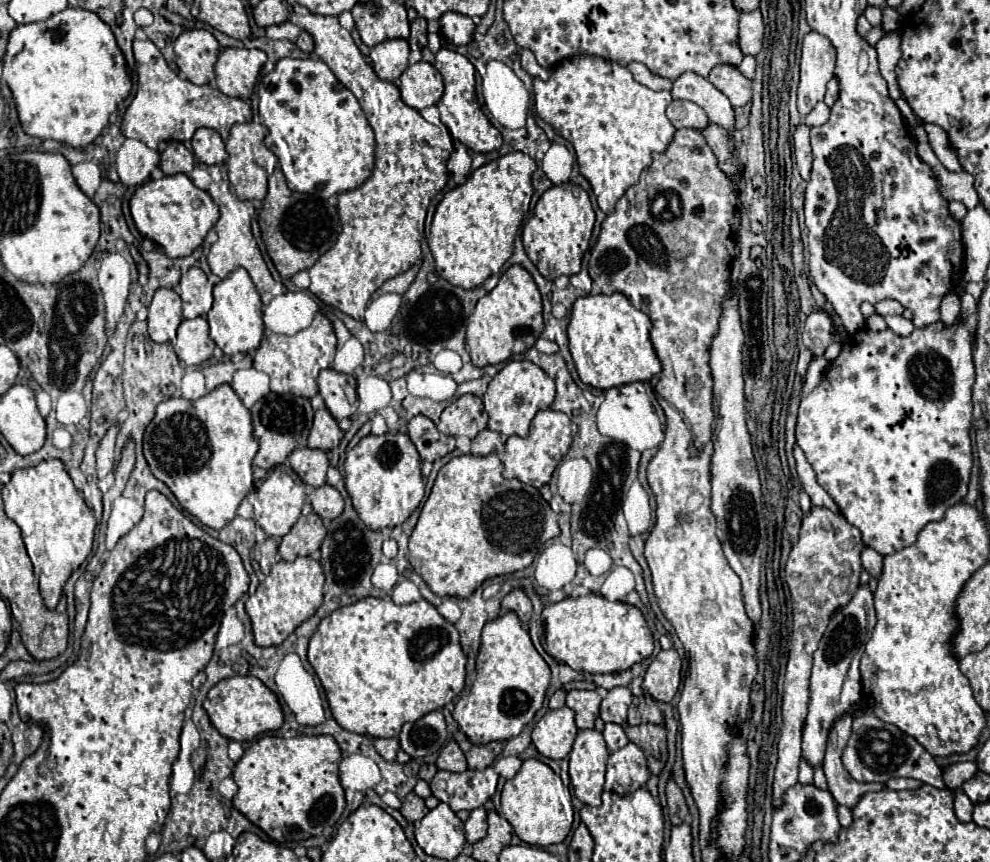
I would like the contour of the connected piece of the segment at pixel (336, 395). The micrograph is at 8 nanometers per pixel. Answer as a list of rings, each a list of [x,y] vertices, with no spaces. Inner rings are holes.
[[[322,370],[318,376],[320,396],[326,402],[326,408],[336,420],[350,418],[358,407],[357,397],[346,397],[345,386],[348,385],[348,375],[336,370]]]

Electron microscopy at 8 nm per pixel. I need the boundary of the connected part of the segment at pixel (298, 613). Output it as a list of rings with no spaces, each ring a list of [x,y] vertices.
[[[296,558],[294,562],[280,560],[272,566],[272,572],[246,600],[246,612],[252,620],[256,646],[280,646],[304,620],[316,614],[324,596],[322,566],[312,558]]]

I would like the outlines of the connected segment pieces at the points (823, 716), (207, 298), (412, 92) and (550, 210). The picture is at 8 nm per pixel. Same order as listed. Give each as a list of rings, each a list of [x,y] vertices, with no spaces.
[[[860,586],[852,600],[832,614],[830,624],[820,640],[820,646],[814,654],[814,666],[810,676],[810,702],[808,716],[804,722],[802,734],[802,756],[806,758],[810,768],[818,768],[824,762],[824,750],[828,742],[828,732],[844,714],[852,710],[852,706],[862,698],[860,684],[860,658],[864,652],[864,644],[872,634],[876,624],[876,612],[872,604],[872,592],[868,586]]]
[[[190,268],[178,286],[178,294],[182,298],[184,318],[206,316],[212,308],[212,284],[200,268]]]
[[[416,62],[408,66],[400,76],[402,100],[414,110],[422,110],[426,106],[438,104],[442,92],[444,92],[442,76],[428,62]]]
[[[566,182],[548,188],[540,196],[534,214],[524,222],[522,242],[528,258],[534,262],[538,272],[546,280],[556,280],[562,274],[574,276],[580,272],[582,256],[590,248],[592,228],[594,228],[594,210],[590,206],[586,190],[582,190],[572,182]]]

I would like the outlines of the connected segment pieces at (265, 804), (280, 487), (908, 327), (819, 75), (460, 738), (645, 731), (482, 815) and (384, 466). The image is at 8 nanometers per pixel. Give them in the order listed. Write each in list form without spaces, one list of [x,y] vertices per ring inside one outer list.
[[[264,736],[256,740],[236,762],[232,778],[238,784],[238,792],[232,798],[232,804],[238,812],[242,812],[252,824],[262,828],[274,842],[286,846],[294,842],[304,842],[312,836],[320,836],[324,828],[332,828],[346,806],[344,788],[338,780],[338,764],[342,752],[340,746],[332,736],[294,736],[294,738],[280,738],[280,736]]]
[[[272,472],[256,490],[260,514],[256,522],[266,536],[282,538],[296,524],[306,502],[304,484],[294,482],[286,472]]]
[[[886,316],[884,320],[886,320],[888,328],[894,330],[896,334],[900,334],[900,336],[908,336],[914,330],[912,320],[906,320],[904,316]]]
[[[808,32],[802,42],[800,58],[800,86],[798,86],[798,112],[802,118],[824,100],[826,84],[834,76],[836,50],[830,40],[818,32]]]
[[[460,730],[454,732],[452,736],[458,742],[460,750],[464,752],[470,770],[484,770],[484,768],[492,766],[492,762],[498,756],[498,750],[502,752],[502,744],[498,741],[488,743],[484,746],[474,746],[472,742],[468,742],[468,738]]]
[[[644,724],[644,726],[626,726],[626,736],[630,742],[640,746],[646,754],[648,768],[652,774],[660,774],[666,764],[668,750],[666,750],[666,732],[664,726]]]
[[[480,806],[470,812],[470,818],[466,822],[466,840],[470,844],[474,844],[476,840],[484,838],[486,830],[488,830],[488,810],[484,806]]]
[[[388,432],[384,436],[368,434],[362,438],[344,460],[346,490],[352,504],[370,530],[394,528],[402,524],[424,498],[424,480],[420,474],[420,456],[406,434]]]

